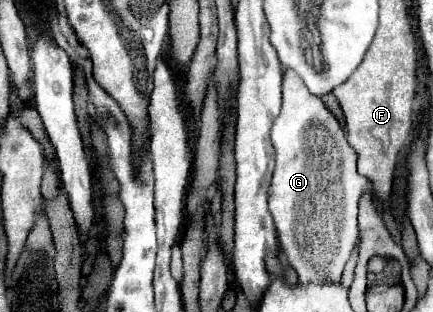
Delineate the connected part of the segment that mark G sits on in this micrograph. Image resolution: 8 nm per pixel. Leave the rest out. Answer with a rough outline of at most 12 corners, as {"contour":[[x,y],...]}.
{"contour":[[283,70],[273,214],[301,284],[339,282],[369,180]]}

